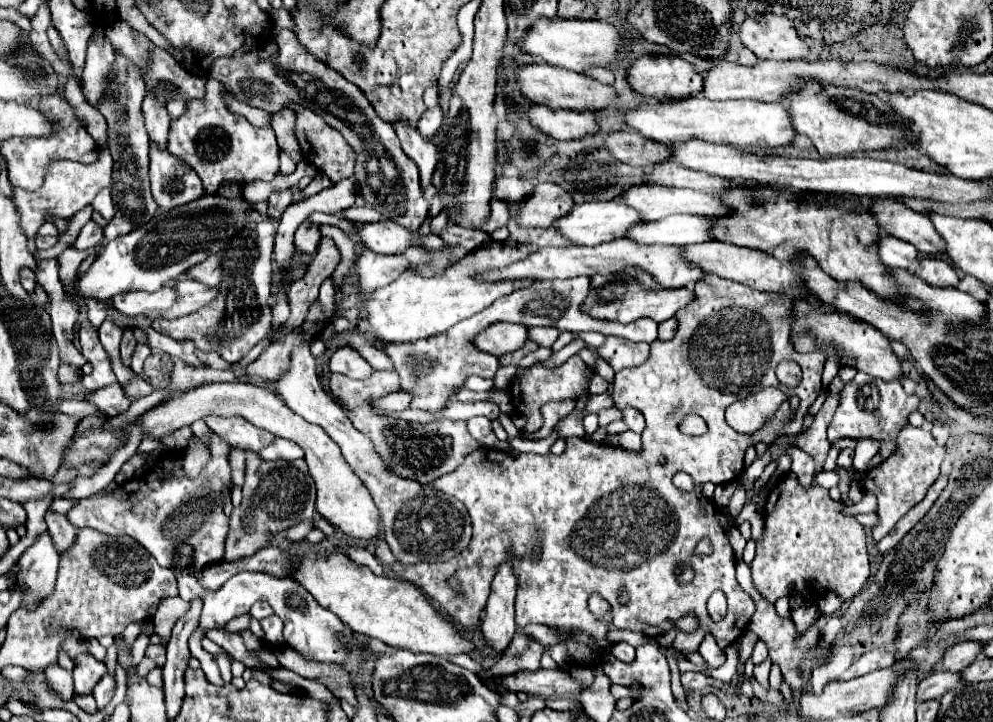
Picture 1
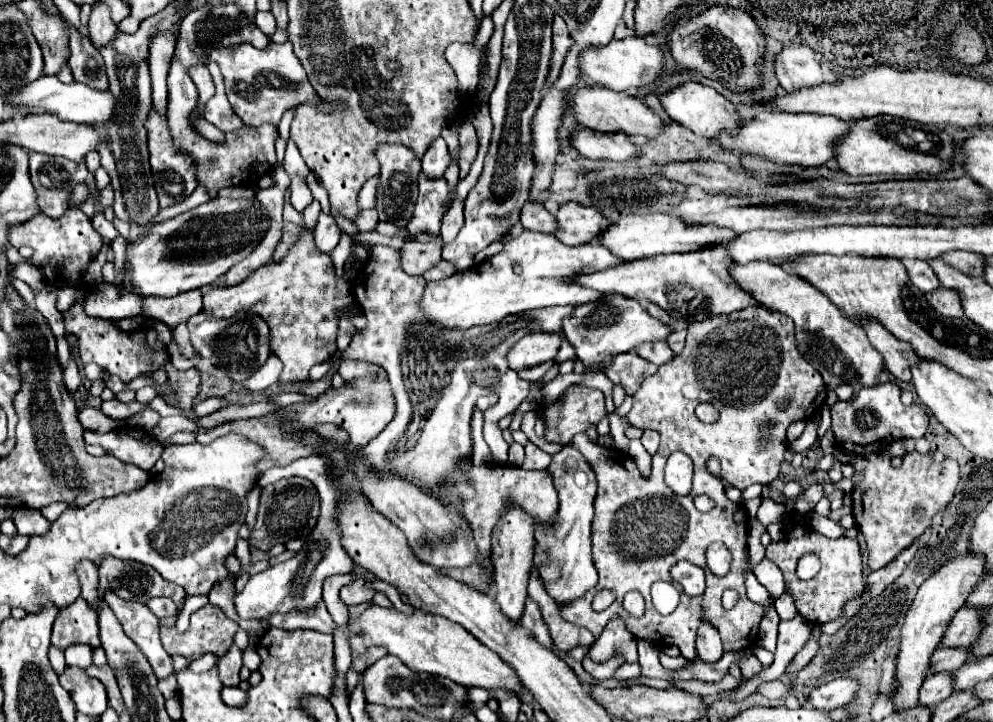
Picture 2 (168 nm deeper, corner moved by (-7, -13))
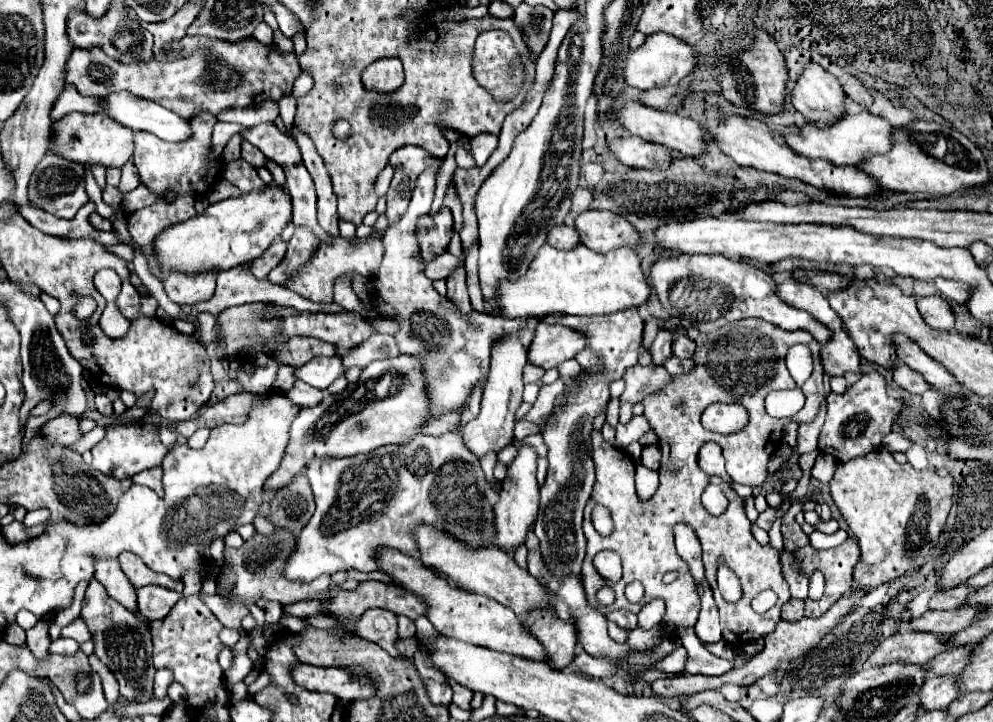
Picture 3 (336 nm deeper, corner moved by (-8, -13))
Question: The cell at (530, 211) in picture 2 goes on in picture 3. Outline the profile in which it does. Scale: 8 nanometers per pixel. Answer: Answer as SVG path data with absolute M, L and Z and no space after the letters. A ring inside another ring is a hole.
M556 224L550 232L548 232L548 240L554 248L560 248L560 250L566 250L566 248L574 248L580 238L578 238L578 232L572 228L572 226L566 226L566 224Z

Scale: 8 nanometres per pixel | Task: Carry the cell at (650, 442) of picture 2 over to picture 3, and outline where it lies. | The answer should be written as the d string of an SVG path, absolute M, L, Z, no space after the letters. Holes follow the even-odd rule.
M650 444L650 446L642 448L642 464L652 468L652 470L658 470L658 466L660 466L660 450L658 450L656 444Z

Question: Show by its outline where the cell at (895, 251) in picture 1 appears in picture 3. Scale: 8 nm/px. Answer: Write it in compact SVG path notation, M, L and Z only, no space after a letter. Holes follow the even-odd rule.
M938 278L938 280L932 280L934 286L950 300L958 302L958 304L964 304L970 296L970 286L968 284L962 284L962 282L954 282L954 280L946 280L946 278Z

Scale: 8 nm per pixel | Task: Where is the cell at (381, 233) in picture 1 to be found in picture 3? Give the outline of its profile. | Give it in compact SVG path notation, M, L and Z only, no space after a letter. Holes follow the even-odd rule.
M442 252L438 256L434 256L434 260L428 260L426 262L426 268L424 268L424 274L430 278L430 280L438 280L438 278L446 278L454 266L458 264L458 258L452 256L450 252Z

